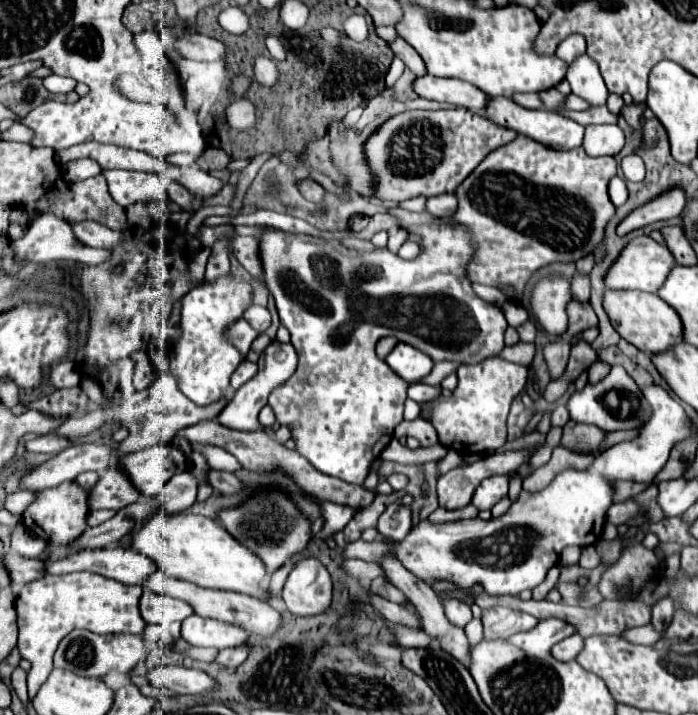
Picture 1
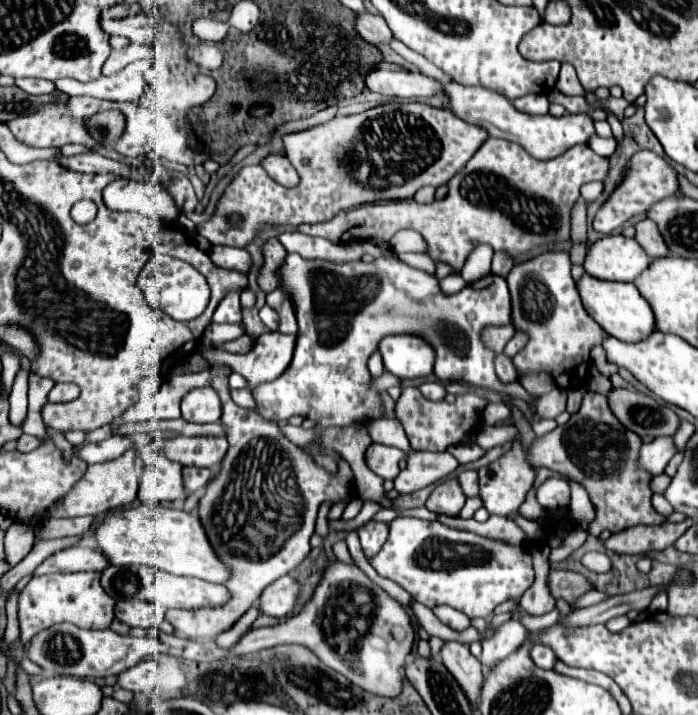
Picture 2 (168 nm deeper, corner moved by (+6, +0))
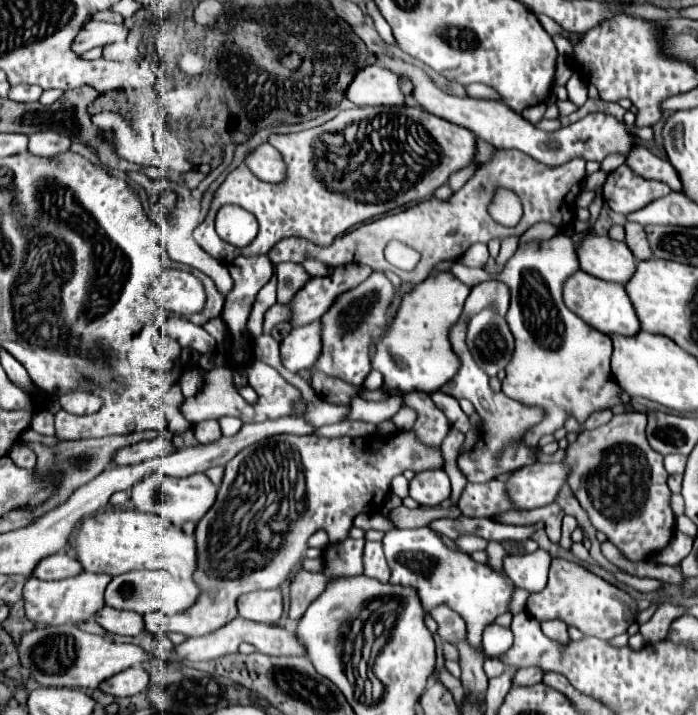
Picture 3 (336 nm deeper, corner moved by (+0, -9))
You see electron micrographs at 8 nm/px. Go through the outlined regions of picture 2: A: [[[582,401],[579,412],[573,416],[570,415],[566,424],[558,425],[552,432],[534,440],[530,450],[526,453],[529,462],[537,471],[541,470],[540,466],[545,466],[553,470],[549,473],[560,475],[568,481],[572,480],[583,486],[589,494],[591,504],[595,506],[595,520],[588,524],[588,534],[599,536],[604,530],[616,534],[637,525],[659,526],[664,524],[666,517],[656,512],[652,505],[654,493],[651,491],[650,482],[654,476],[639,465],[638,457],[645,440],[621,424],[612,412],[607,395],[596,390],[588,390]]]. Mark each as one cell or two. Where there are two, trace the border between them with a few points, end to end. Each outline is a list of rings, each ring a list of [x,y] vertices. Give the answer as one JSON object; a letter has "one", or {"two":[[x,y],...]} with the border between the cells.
{"A":"one"}

